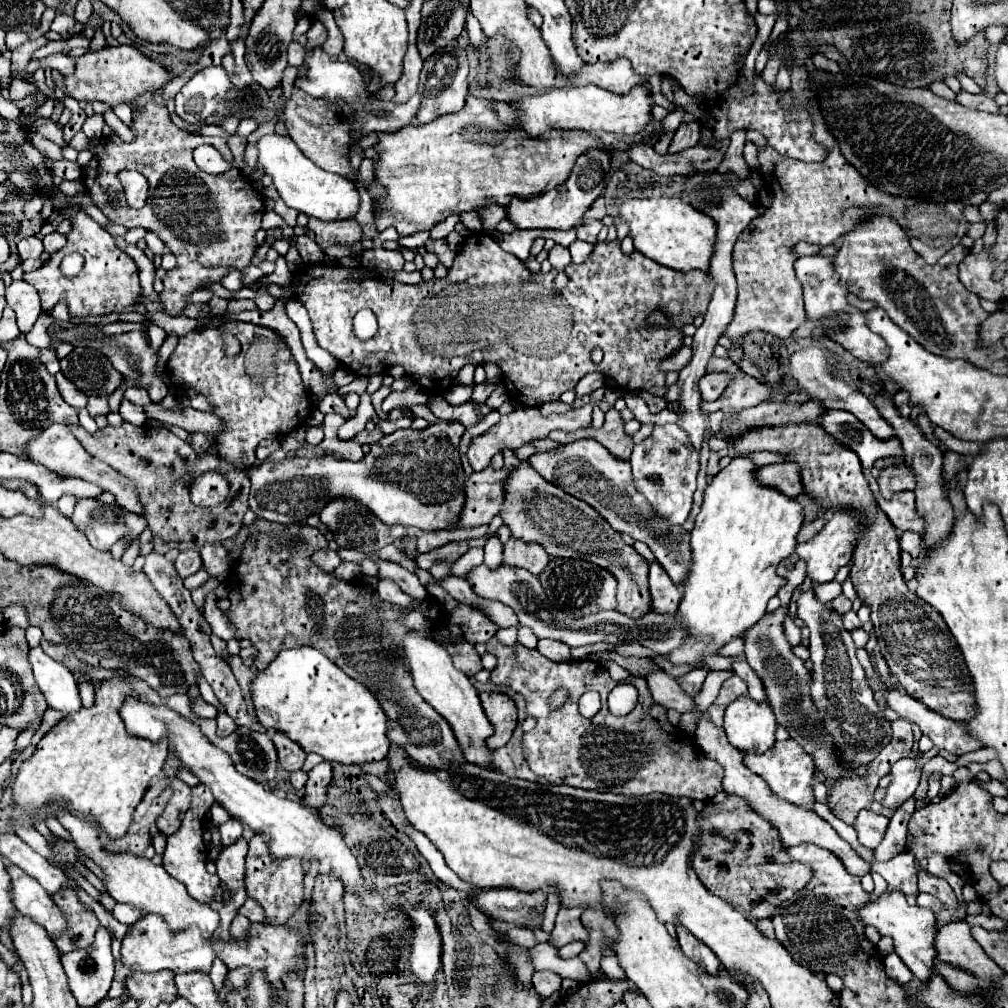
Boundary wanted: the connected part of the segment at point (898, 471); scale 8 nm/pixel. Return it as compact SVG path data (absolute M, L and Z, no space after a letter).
M898 465L898 467L888 467L882 471L882 475L878 477L878 483L880 483L880 491L886 499L890 499L892 493L896 491L904 491L904 489L910 489L912 491L912 471L908 471L908 467L904 465Z

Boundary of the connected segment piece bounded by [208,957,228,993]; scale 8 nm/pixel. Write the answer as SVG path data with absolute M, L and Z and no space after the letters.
M216 957L216 959L214 959L214 963L212 963L212 969L208 971L208 977L212 979L216 993L222 989L222 985L224 985L224 979L226 979L226 973L228 973L228 967L226 967L226 963L224 963L220 957Z

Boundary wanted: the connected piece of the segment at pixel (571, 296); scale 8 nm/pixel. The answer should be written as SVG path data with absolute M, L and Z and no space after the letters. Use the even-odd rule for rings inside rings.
M472 233L464 239L452 267L448 269L448 275L442 279L422 281L416 285L404 285L396 281L386 283L380 275L370 273L364 267L316 263L300 265L292 273L290 287L294 299L298 299L308 309L318 345L354 375L382 375L400 365L416 385L426 389L426 393L438 395L454 385L458 371L466 363L496 363L502 369L504 387L516 405L536 407L556 401L564 391L574 389L584 375L594 371L608 375L608 379L612 379L622 391L650 391L652 395L664 397L666 373L656 375L656 363L664 355L670 355L674 349L682 347L684 335L678 331L678 327L692 323L698 315L704 315L712 297L712 277L704 271L684 273L662 267L638 251L624 255L618 241L598 243L586 263L570 263L564 273L570 281L562 291L556 293L552 287L554 273L530 273L526 265L518 257L506 253L490 233ZM364 307L372 309L378 319L378 331L368 341L360 341L352 333L352 317ZM656 307L662 307L670 317L674 325L672 331L658 331L644 325L644 319ZM596 347L604 351L604 361L600 365L594 365L590 359L590 353Z

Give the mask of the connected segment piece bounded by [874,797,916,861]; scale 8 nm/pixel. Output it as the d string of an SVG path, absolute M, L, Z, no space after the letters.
M914 797L908 799L908 801L904 801L904 803L894 811L882 843L874 849L878 861L892 859L896 853L900 853L900 851L904 849L904 837L906 837L908 819L912 817L914 811L916 811L916 799L914 799Z

